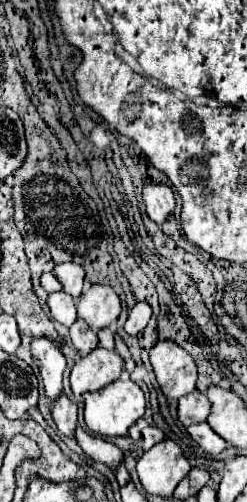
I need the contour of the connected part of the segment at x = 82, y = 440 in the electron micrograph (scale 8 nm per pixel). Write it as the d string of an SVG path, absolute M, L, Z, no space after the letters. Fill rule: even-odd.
M77 427L77 433L75 433L75 439L77 443L81 445L81 449L93 459L93 461L99 461L99 463L105 463L113 473L119 469L119 465L123 463L123 451L109 443L109 441L103 441L101 437L97 435L91 435L87 431L83 431L81 427Z

